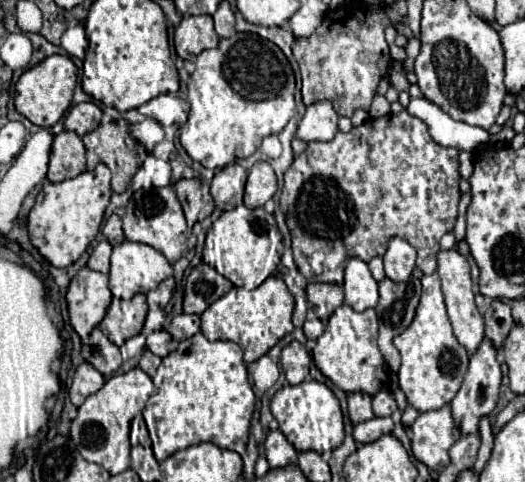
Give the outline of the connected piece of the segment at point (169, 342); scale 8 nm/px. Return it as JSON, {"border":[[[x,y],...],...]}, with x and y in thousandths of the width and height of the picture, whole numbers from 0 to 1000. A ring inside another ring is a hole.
{"border":[[[295,687],[295,691],[280,695],[280,724],[303,741],[322,737],[330,724],[337,724],[337,716],[341,712],[318,687]]]}

